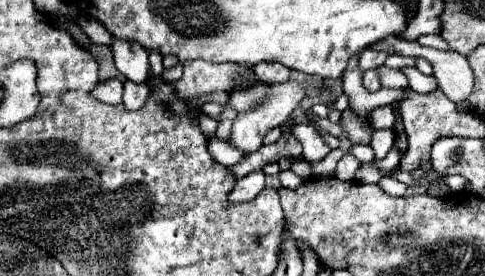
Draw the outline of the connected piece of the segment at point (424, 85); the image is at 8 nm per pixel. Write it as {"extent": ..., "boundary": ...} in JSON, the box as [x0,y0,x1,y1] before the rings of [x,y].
{"extent":[403,68,437,92],"boundary":[[[405,68],[403,72],[409,78],[409,88],[415,90],[415,92],[431,92],[431,90],[437,88],[435,76],[425,76],[417,68]]]}

